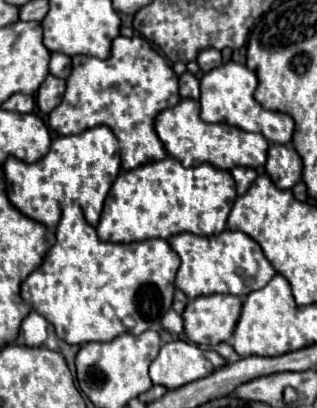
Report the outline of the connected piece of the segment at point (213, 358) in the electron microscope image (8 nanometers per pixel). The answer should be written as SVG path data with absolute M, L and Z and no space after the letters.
M188 341L166 343L158 357L150 365L150 379L154 385L166 389L178 389L200 377L206 377L214 369L224 365L224 359L212 351L202 351L196 345L186 345Z

